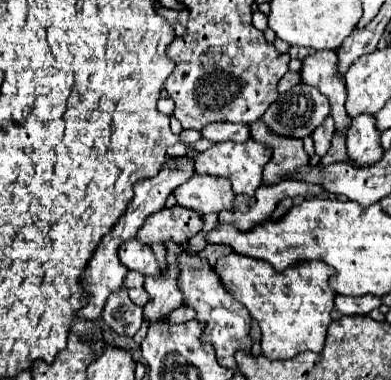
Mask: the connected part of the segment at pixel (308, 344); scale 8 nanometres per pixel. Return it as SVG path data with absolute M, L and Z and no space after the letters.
M229 253L219 257L215 273L225 291L245 305L251 317L259 323L263 339L261 351L269 359L289 359L303 351L321 353L327 327L331 323L331 309L335 293L329 287L333 271L321 261L301 261L285 271L275 271L267 261L251 259L247 255Z

